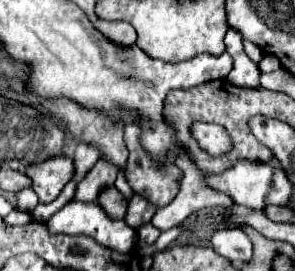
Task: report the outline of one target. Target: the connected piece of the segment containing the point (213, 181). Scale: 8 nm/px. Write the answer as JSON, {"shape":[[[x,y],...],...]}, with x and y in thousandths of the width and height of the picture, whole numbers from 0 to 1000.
{"shape":[[[807,590],[786,620],[746,642],[712,642],[692,627],[678,627],[678,642],[719,701],[780,723],[793,753],[888,775],[895,723],[922,679],[922,627],[922,605]]]}

